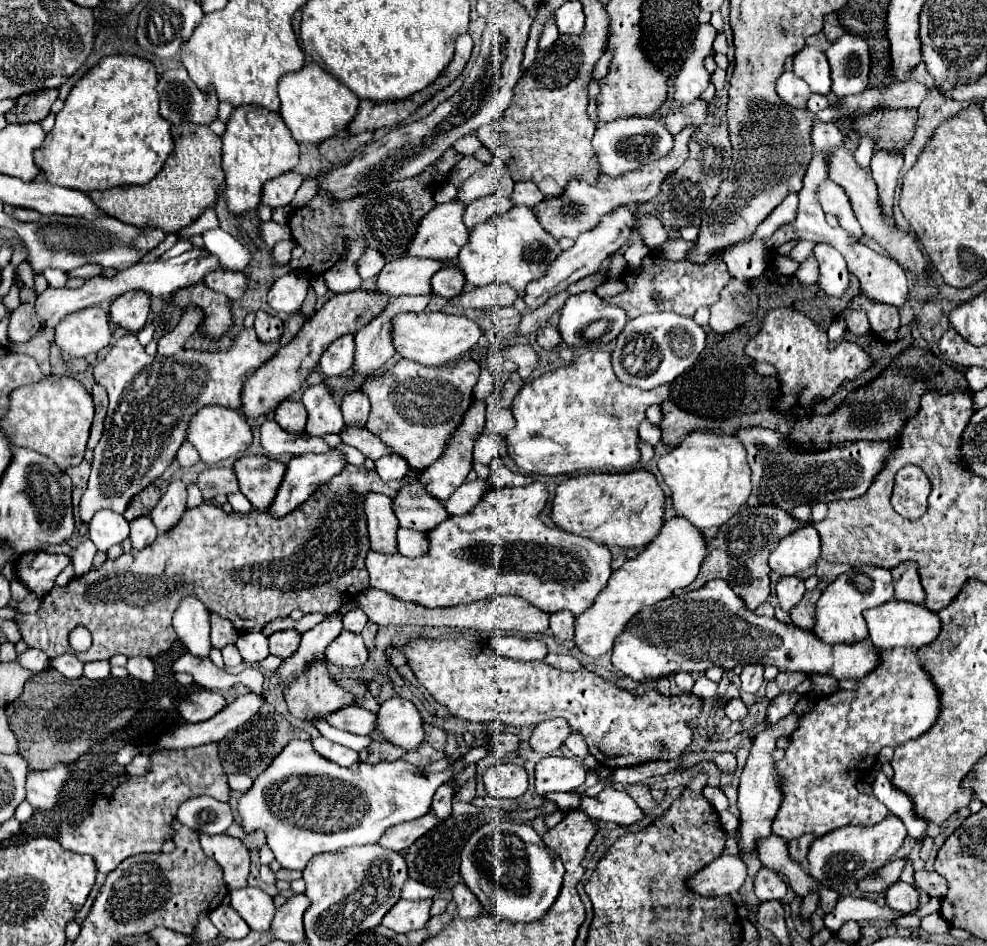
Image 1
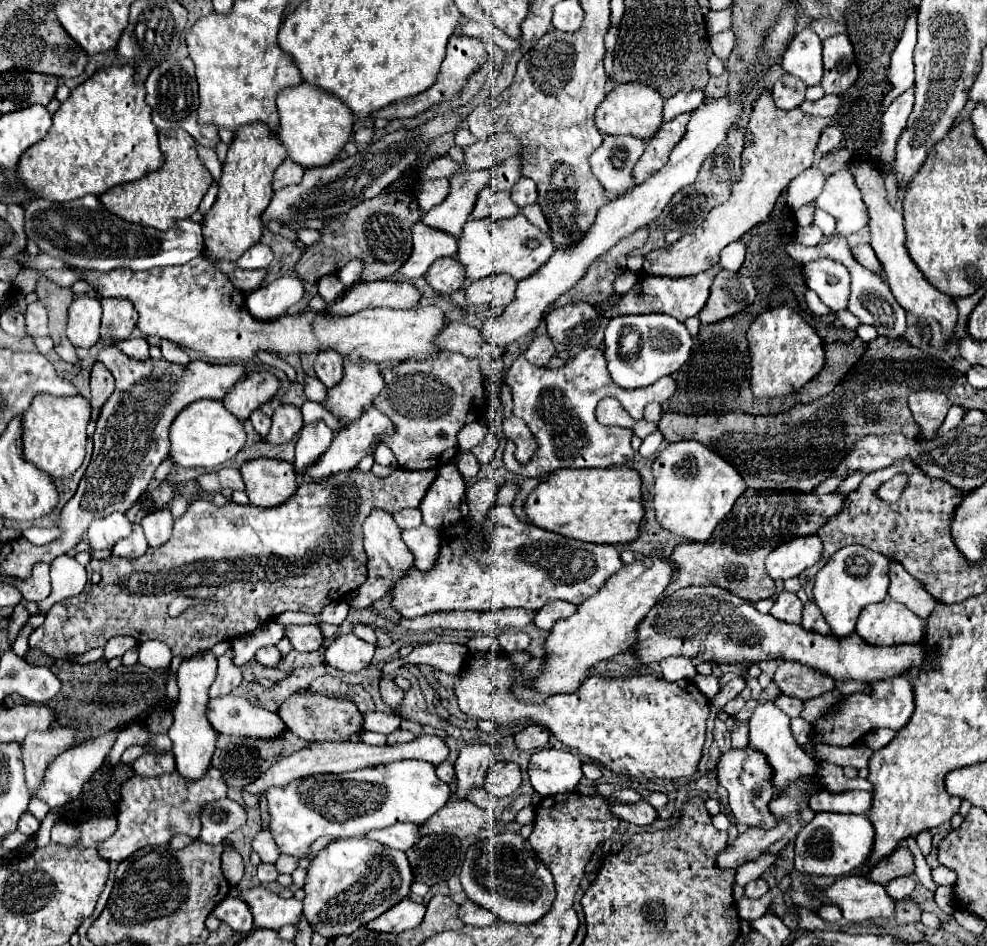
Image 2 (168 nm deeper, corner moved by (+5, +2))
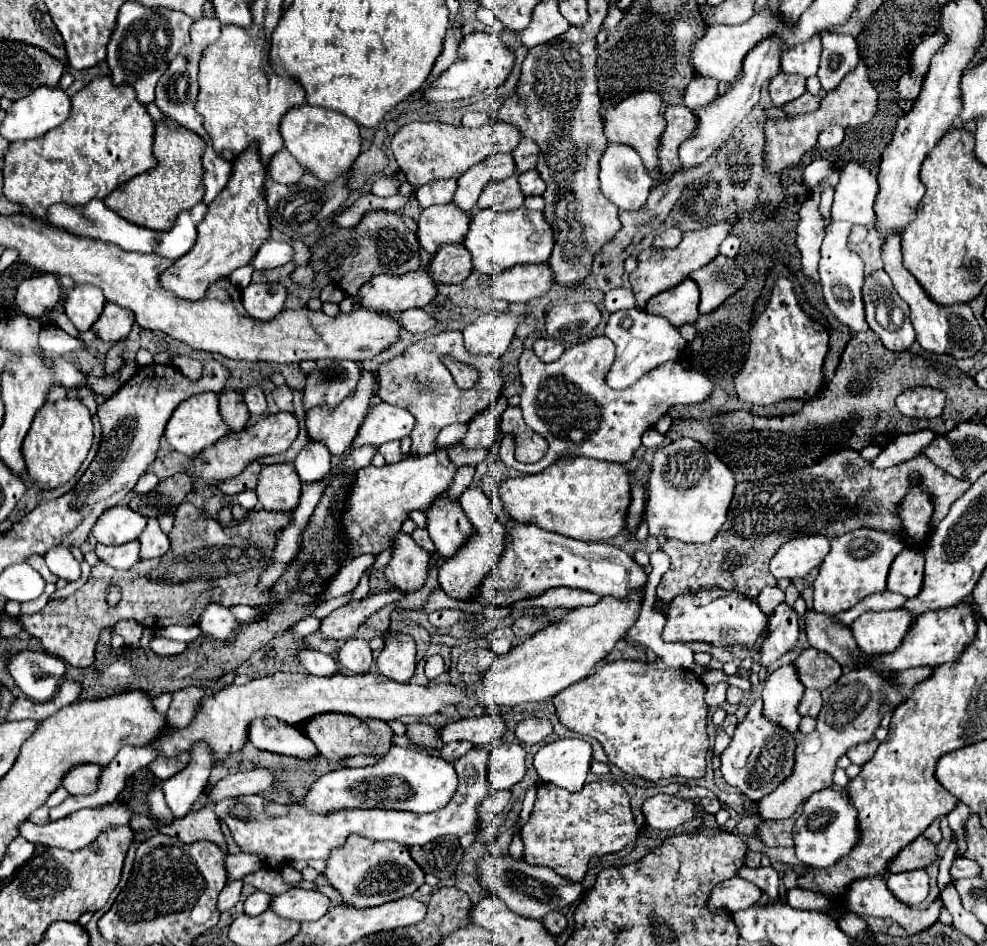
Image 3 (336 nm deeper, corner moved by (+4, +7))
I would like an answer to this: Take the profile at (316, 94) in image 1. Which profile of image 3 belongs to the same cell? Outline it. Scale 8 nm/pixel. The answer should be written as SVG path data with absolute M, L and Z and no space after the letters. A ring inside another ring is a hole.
M294 106L288 114L282 116L280 134L284 138L284 146L296 160L320 180L338 178L344 170L348 170L360 154L360 128L352 118L344 118L344 114L320 106Z

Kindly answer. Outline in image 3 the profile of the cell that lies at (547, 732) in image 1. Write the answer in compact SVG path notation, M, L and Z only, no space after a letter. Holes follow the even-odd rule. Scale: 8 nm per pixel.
M526 718L526 720L516 724L514 734L524 744L538 744L548 734L552 734L552 724L548 720L542 720L542 718Z

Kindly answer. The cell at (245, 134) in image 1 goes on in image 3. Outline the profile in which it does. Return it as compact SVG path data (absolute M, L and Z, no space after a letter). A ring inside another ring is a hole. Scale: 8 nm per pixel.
M252 144L240 156L236 156L230 180L226 188L216 196L216 200L208 206L204 220L198 224L198 240L194 248L180 260L168 268L160 282L172 294L186 300L200 300L206 294L210 282L228 276L232 270L250 264L256 250L270 238L270 222L268 222L268 206L264 198L264 182L268 176L268 168L262 164L258 146Z

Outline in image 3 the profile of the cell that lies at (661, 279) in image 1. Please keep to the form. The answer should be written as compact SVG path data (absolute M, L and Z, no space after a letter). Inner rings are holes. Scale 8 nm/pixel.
M686 278L674 288L668 288L656 296L652 296L644 310L650 314L660 314L666 316L676 328L688 322L696 322L698 314L698 304L700 304L700 288L692 278Z

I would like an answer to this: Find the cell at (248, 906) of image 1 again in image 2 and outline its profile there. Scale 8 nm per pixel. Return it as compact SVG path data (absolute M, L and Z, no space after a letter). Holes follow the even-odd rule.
M263 887L241 891L239 899L249 903L255 927L281 929L283 925L297 925L303 917L303 905L299 899L283 899Z

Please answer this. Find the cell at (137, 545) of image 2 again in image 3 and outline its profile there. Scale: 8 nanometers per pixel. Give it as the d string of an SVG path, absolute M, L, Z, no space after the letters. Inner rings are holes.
M132 540L132 542L120 544L120 546L98 544L96 554L102 562L106 562L106 564L118 568L118 570L128 570L140 560L140 542Z

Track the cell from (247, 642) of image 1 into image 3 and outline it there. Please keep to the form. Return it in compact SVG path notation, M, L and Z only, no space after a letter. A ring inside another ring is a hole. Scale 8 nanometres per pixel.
M296 650L294 660L314 676L332 676L336 674L336 662L332 656L316 650Z

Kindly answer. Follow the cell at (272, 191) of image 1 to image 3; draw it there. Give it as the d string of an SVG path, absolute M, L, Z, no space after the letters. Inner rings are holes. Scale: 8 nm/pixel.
M282 148L280 152L276 152L276 156L272 156L272 160L268 164L268 172L274 182L296 184L302 178L304 168L298 164L298 160L286 148Z

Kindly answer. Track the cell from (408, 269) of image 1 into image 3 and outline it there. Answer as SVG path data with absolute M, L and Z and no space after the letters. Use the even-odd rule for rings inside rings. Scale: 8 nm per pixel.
M452 204L422 210L416 230L420 246L428 254L434 254L444 244L462 244L468 230L468 218L470 214L454 210Z

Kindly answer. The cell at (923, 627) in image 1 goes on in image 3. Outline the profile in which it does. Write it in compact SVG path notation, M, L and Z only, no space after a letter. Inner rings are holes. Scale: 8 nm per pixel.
M906 608L886 612L864 612L852 622L852 634L862 654L886 654L892 652L908 632L914 616Z

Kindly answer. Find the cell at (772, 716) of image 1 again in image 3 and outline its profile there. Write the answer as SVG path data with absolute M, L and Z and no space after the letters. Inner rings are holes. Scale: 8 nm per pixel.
M806 690L800 704L798 704L798 712L800 712L800 716L816 718L816 714L820 712L820 706L822 706L820 692L818 690Z

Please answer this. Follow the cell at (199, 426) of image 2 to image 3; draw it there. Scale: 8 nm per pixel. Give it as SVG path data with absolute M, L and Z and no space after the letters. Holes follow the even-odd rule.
M204 392L204 394L196 394L188 400L184 400L172 414L172 418L168 420L164 438L168 440L168 444L188 456L188 458L196 458L198 454L202 454L206 448L214 446L218 440L222 440L224 436L228 436L232 430L230 426L222 420L220 416L220 406L218 406L218 396L212 392Z

